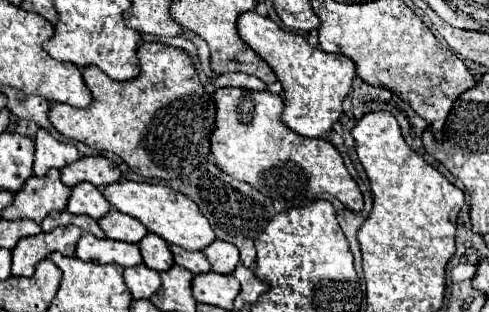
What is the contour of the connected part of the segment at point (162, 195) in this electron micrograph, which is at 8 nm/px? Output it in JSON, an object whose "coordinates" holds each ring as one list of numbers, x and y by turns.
{"coordinates":[[116,182,116,184,104,186,102,194,112,204,112,208,116,208,118,212,124,212,128,216,134,216,148,228,148,232,158,234,168,244,176,244,184,250,204,250,206,246,210,246,216,240,214,230,210,228,208,220,198,210,198,206,192,204,192,200,186,198,184,194,174,192,164,184]]}

